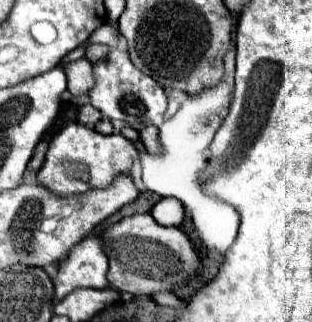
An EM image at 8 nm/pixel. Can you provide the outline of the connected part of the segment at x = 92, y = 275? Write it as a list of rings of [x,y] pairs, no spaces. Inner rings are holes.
[[[86,237],[74,247],[66,261],[60,263],[54,289],[56,289],[56,301],[64,299],[70,291],[78,287],[94,287],[104,289],[108,287],[108,257],[102,247],[100,237]]]

